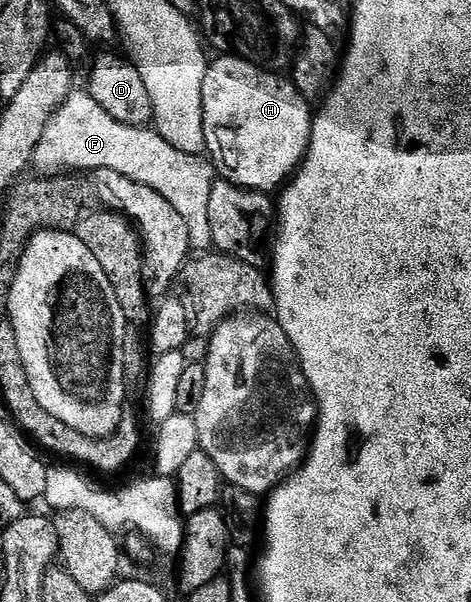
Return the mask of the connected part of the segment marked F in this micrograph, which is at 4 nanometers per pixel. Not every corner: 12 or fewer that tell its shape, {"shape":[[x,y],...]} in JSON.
{"shape":[[88,91],[51,116],[33,168],[120,171],[164,195],[190,243],[214,244],[216,174]]}

